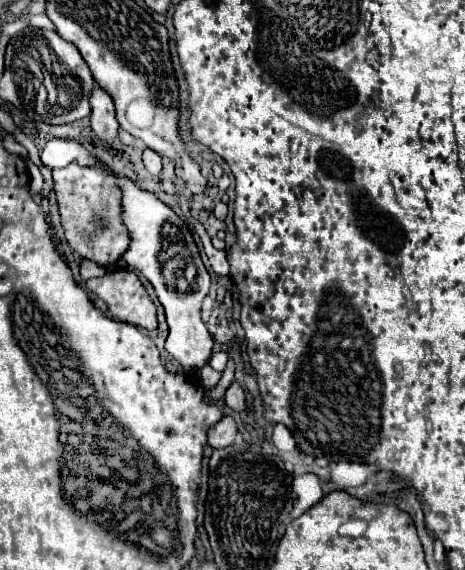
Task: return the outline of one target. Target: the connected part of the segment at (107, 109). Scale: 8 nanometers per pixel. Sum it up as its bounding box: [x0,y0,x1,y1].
[91,88,119,140]

